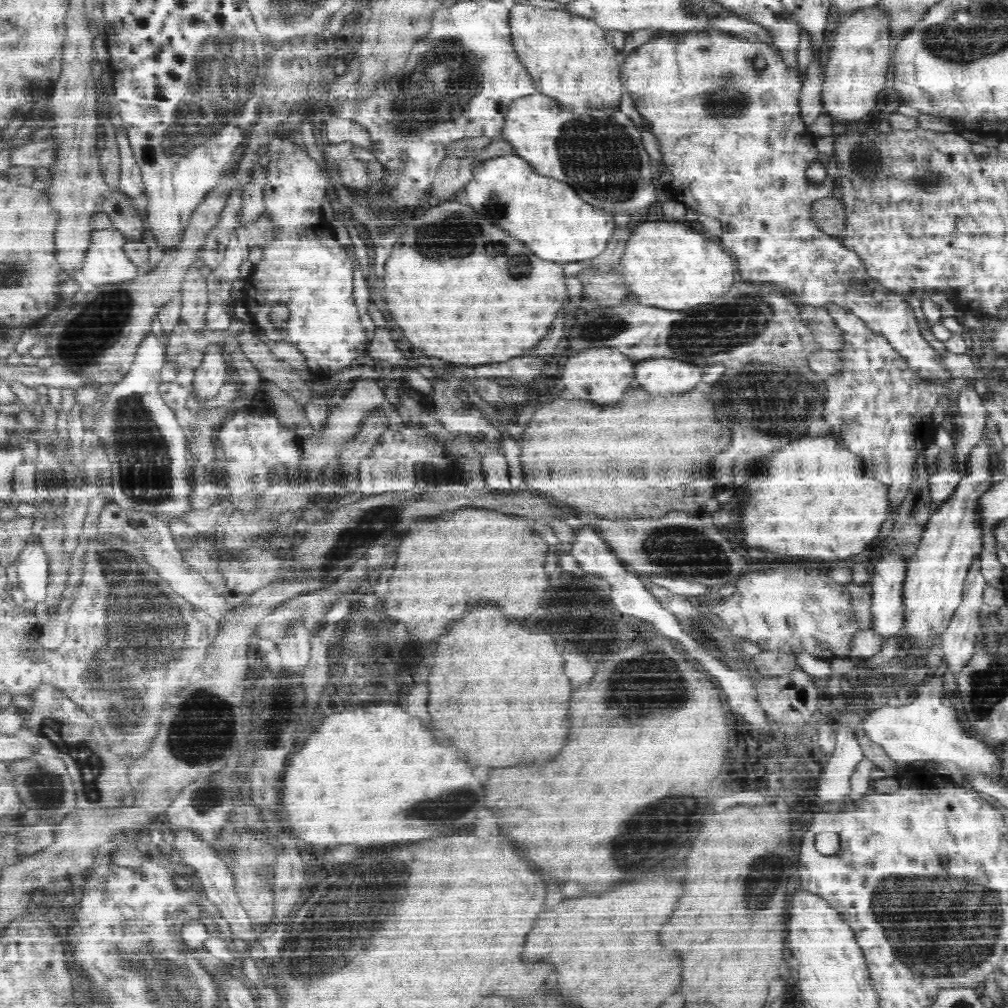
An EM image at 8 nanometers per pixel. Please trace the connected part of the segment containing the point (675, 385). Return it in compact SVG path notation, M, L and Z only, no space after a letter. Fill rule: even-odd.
M648 358L636 364L635 374L638 384L644 386L652 394L666 394L666 392L686 392L702 382L704 364L680 362L674 358Z

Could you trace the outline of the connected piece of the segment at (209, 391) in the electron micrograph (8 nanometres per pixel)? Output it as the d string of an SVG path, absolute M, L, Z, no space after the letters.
M210 344L202 351L204 356L193 377L195 394L204 401L212 400L223 383L230 378L228 374L228 352L222 350L222 344Z

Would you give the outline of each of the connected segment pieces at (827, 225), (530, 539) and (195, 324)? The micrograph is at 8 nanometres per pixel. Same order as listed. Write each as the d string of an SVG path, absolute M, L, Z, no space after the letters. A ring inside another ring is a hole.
M832 195L816 200L813 204L813 217L820 228L830 236L842 236L846 230L848 212L842 199Z
M464 506L452 512L448 520L428 518L416 522L412 530L402 538L402 544L398 548L396 572L390 580L390 590L386 596L386 614L406 622L410 632L424 640L440 636L450 620L474 608L478 600L500 600L502 610L506 614L514 618L524 618L536 612L540 598L550 586L550 578L544 570L546 554L548 542L532 528L528 518L516 514L502 514L488 508Z
M199 265L192 266L182 283L181 321L192 330L202 332L206 328L206 313L210 308L207 281L198 271Z

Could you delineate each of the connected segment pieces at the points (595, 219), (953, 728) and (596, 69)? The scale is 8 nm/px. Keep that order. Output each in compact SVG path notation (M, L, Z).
M517 153L477 164L465 191L469 204L484 218L523 240L534 254L552 262L586 262L597 257L618 228L612 214L584 202L570 184L538 174L532 164Z
M932 674L932 678L918 688L922 696L916 702L906 706L892 706L884 704L879 709L868 706L865 721L861 723L865 734L875 743L883 747L889 757L896 763L906 763L916 760L930 760L936 763L953 762L964 772L982 772L992 774L1002 770L1000 746L990 744L970 734L968 728L960 722L956 708L946 708L942 704L942 684L944 674Z
M528 4L510 8L512 46L520 62L534 76L537 92L558 100L572 111L584 112L582 106L618 106L622 96L621 56L611 46L606 32L590 18L567 9L545 9Z

